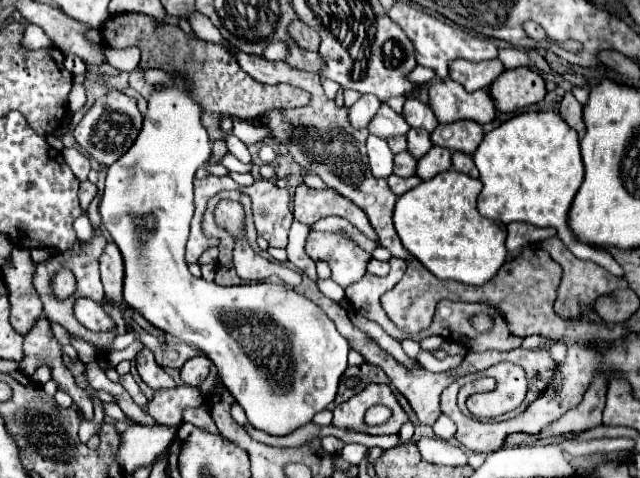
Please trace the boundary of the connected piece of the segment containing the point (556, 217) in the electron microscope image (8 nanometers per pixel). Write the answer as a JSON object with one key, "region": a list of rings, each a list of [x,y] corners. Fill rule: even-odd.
{"region":[[[528,111],[504,121],[500,127],[486,133],[472,159],[480,171],[480,181],[484,183],[478,195],[478,211],[484,217],[504,225],[512,221],[526,221],[538,227],[556,227],[557,236],[576,257],[594,261],[614,275],[622,275],[622,267],[614,263],[614,257],[608,251],[578,241],[568,227],[566,217],[574,195],[582,185],[584,165],[578,133],[570,129],[558,113]]]}

